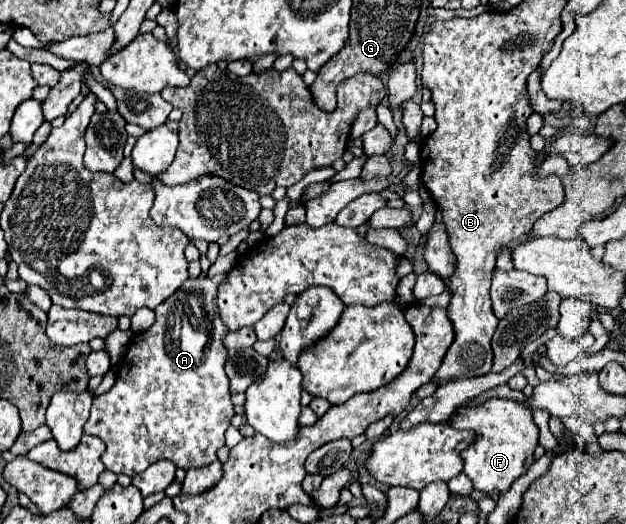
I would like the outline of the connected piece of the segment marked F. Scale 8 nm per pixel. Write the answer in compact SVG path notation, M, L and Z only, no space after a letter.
M490 399L478 407L462 409L462 413L458 413L458 417L452 415L448 423L456 429L472 429L478 433L478 439L462 451L464 473L478 491L502 495L534 463L534 449L540 431L532 419L532 411L516 401Z

